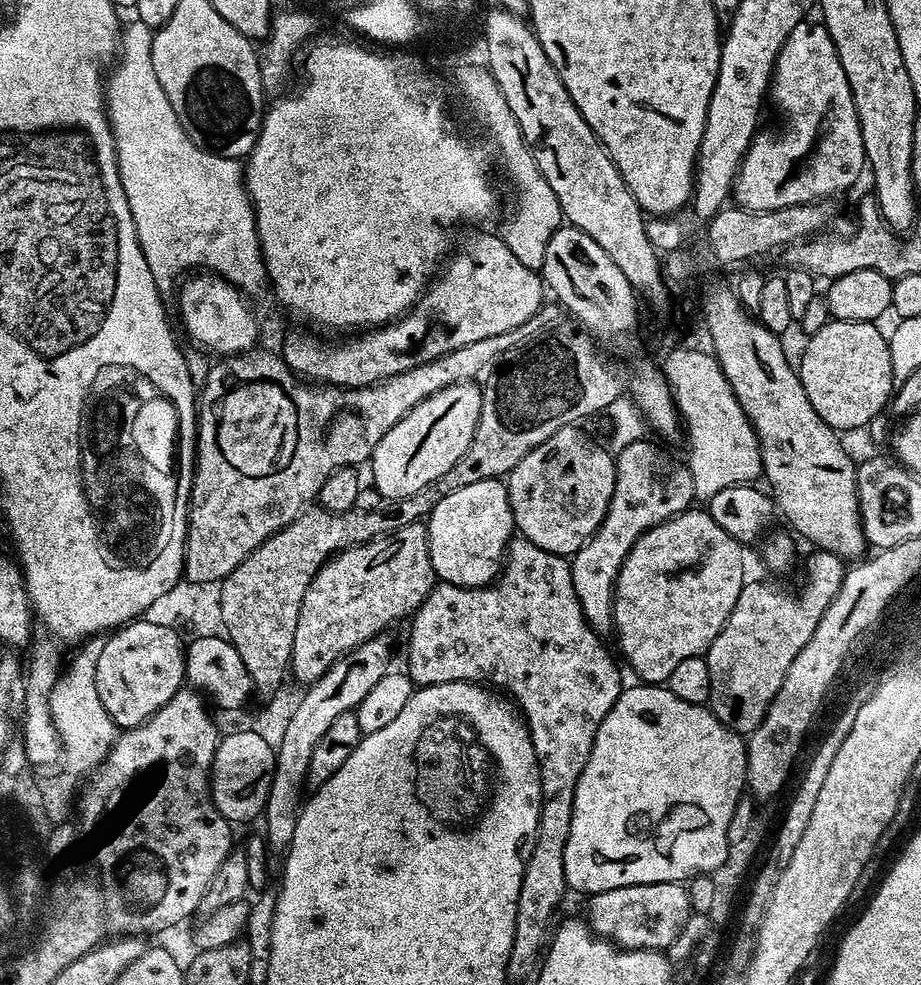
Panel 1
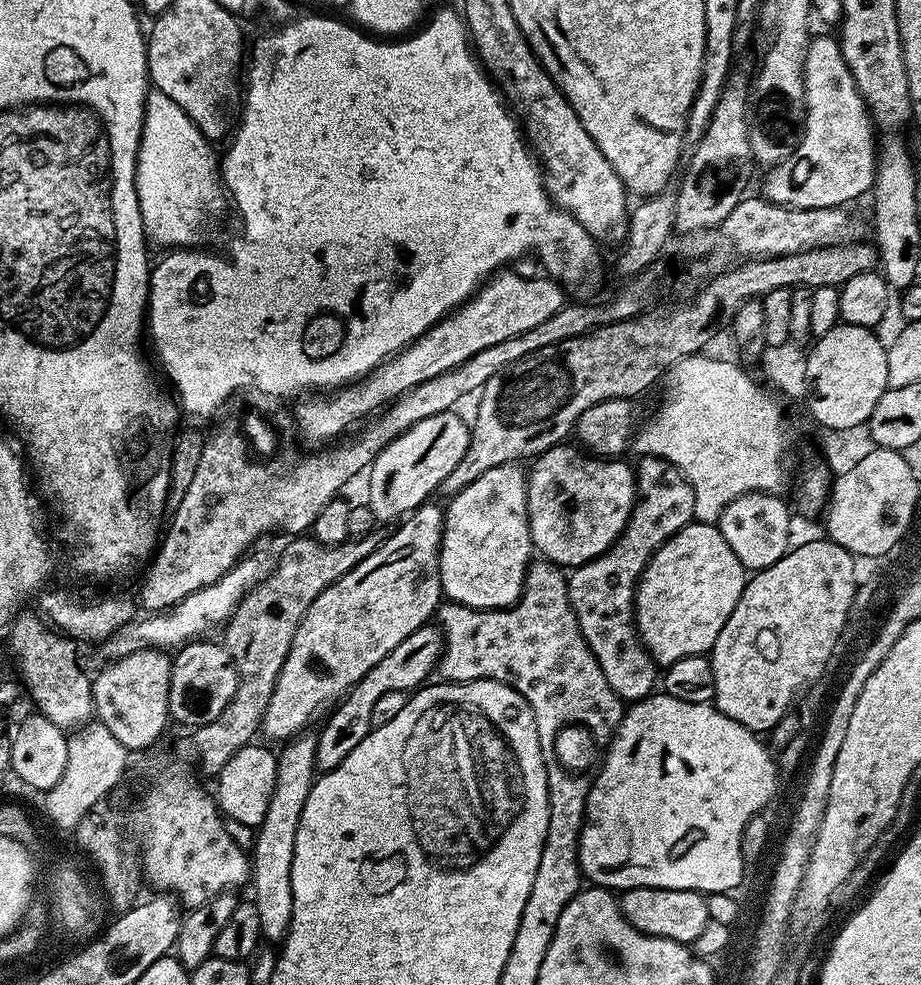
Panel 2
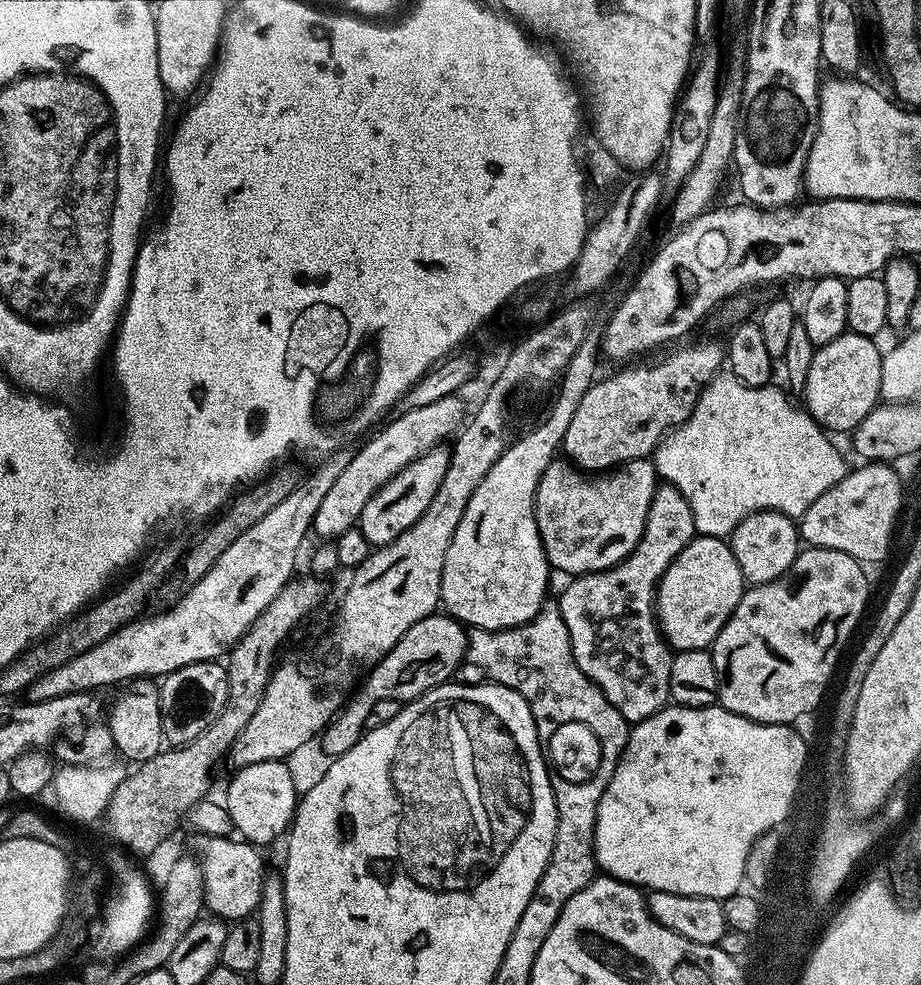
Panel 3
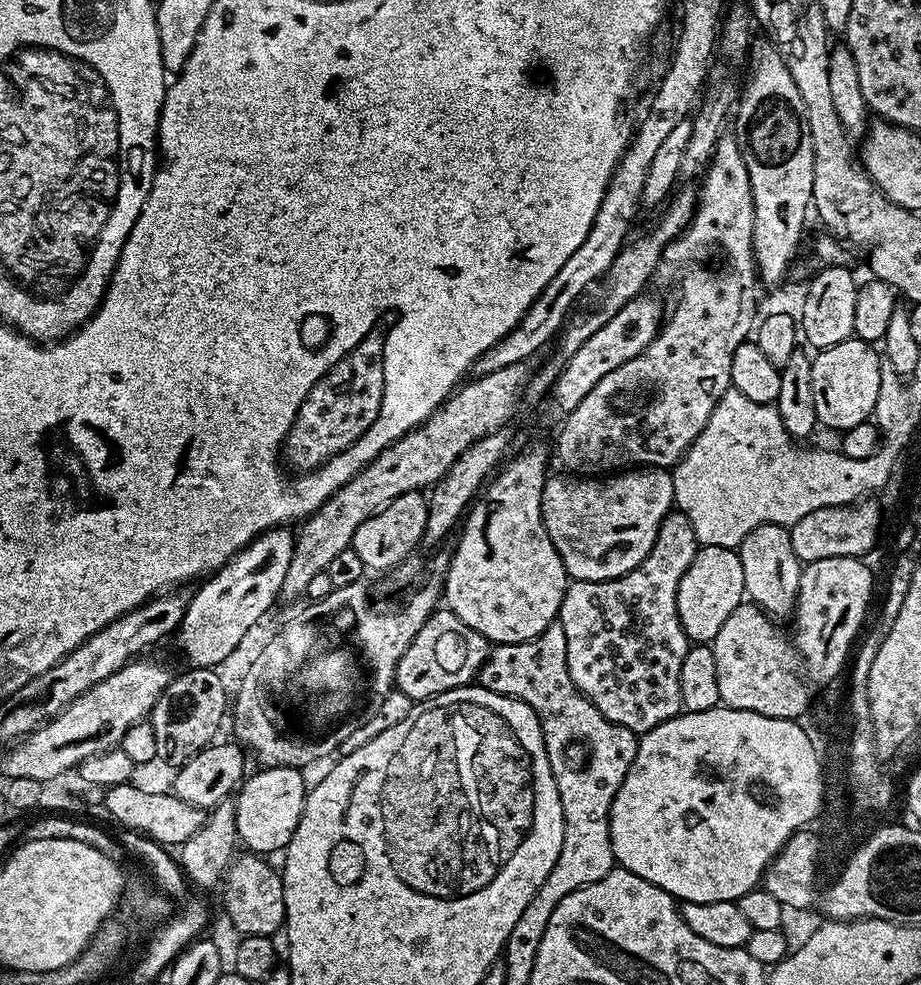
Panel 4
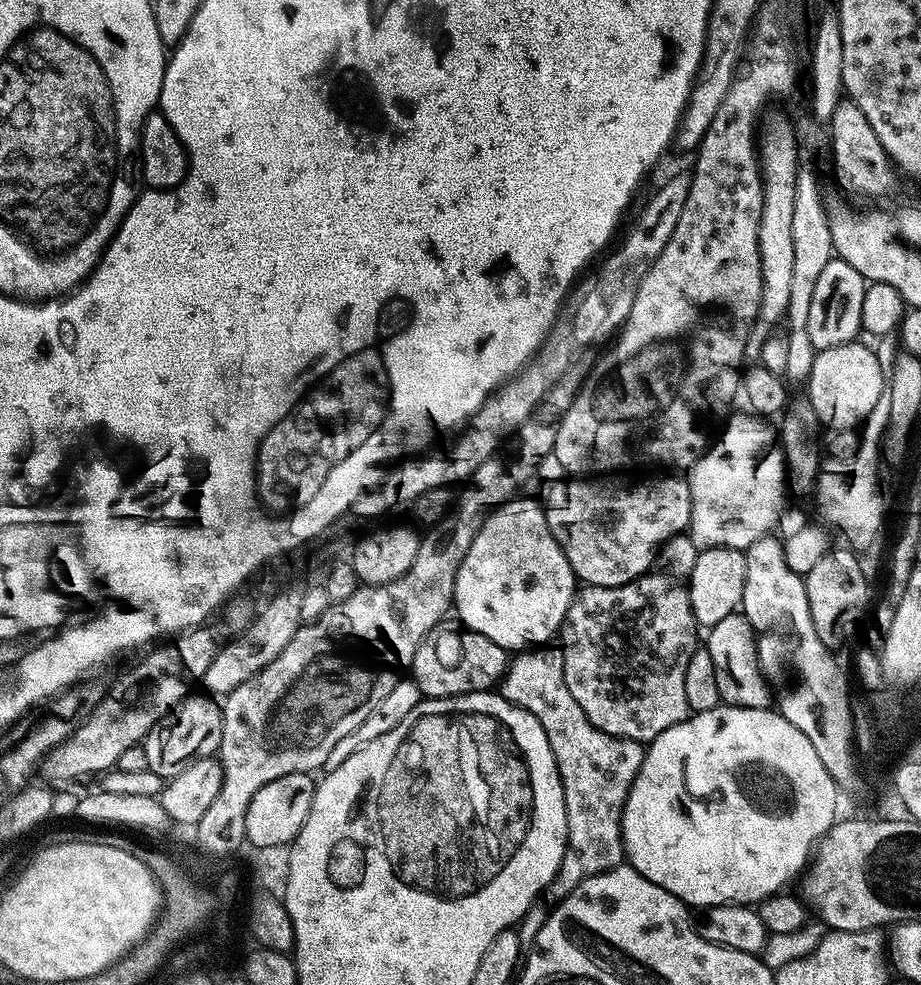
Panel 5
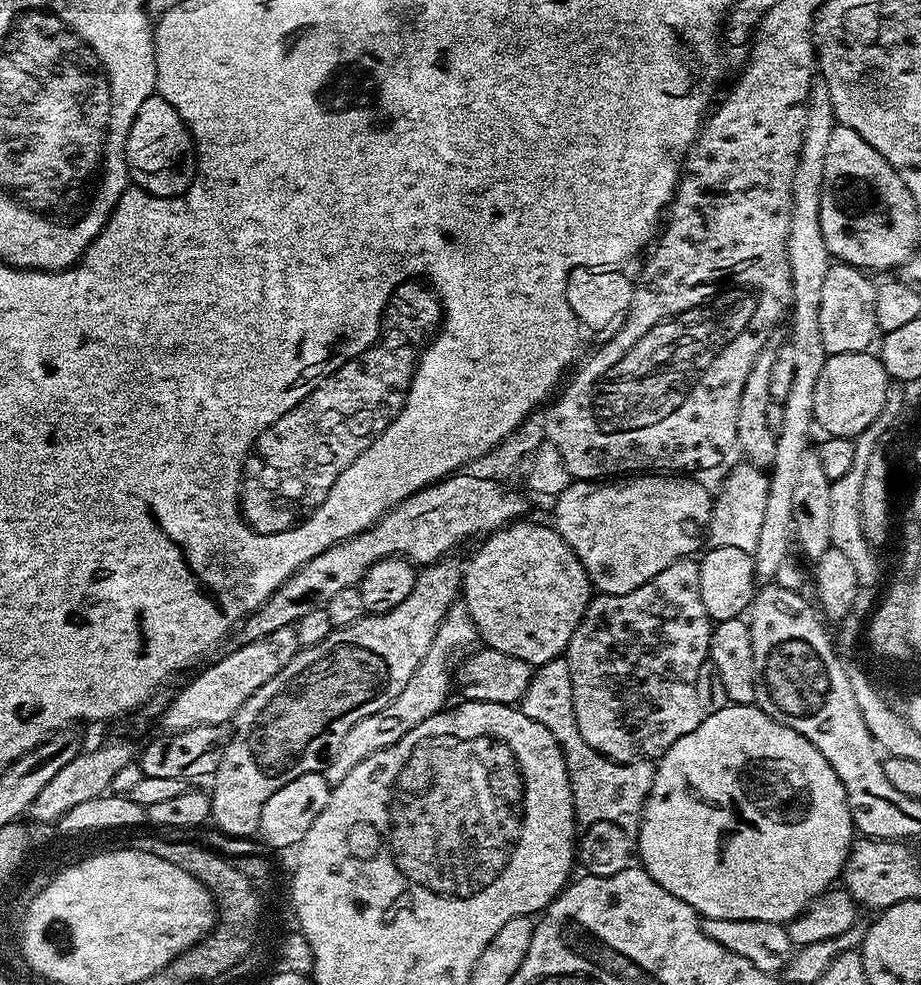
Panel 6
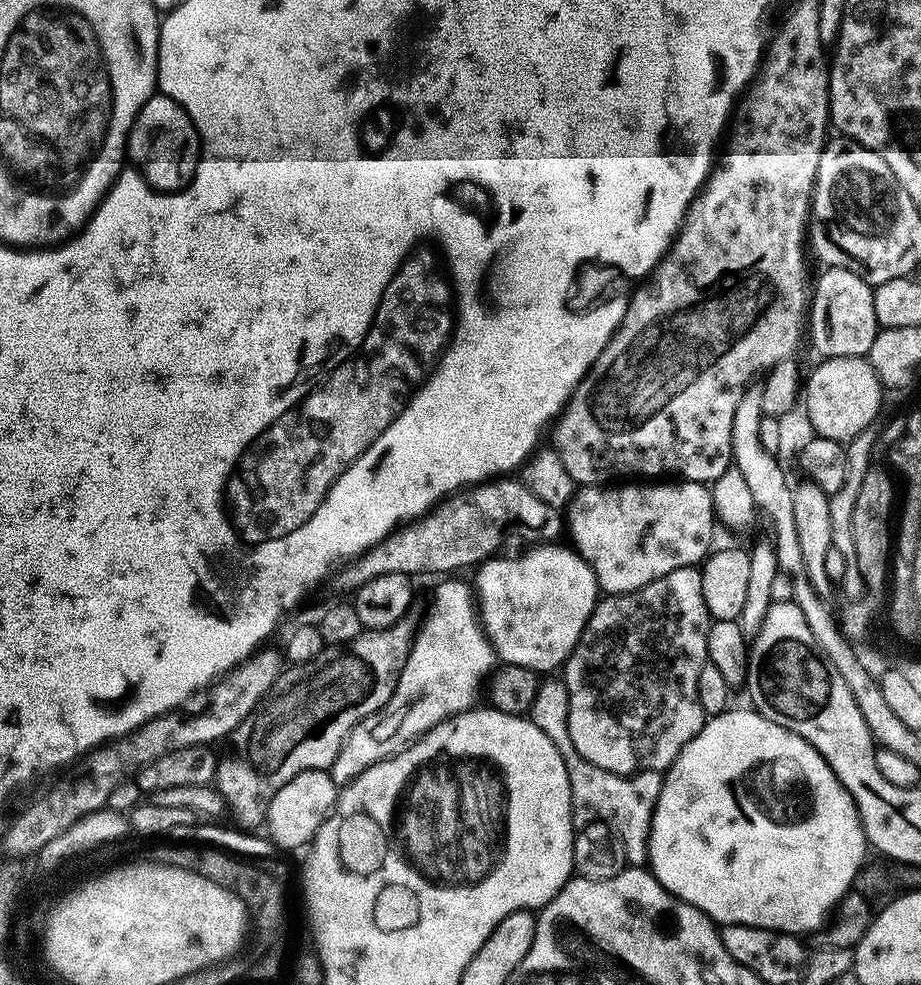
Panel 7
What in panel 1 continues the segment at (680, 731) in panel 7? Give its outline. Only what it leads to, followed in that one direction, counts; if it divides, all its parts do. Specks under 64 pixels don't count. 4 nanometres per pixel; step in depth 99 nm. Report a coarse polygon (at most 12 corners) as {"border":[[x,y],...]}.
{"border":[[651,438],[615,453],[610,506],[570,558],[601,638],[646,530],[693,507],[687,463]]}

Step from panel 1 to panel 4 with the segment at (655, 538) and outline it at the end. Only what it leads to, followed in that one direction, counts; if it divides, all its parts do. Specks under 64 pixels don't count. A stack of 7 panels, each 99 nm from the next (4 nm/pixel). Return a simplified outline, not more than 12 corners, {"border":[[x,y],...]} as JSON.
{"border":[[703,545],[678,582],[678,618],[710,642],[745,603],[740,553]]}

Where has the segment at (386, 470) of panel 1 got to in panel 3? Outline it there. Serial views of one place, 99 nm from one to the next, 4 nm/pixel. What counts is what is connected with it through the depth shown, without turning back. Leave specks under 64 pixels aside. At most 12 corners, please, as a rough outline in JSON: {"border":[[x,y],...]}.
{"border":[[447,447],[407,464],[366,502],[368,545],[394,542],[434,502]]}

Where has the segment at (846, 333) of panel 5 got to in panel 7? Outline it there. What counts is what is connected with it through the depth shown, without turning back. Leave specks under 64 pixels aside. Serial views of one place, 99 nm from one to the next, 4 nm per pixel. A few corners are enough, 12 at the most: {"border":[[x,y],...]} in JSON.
{"border":[[823,269],[806,328],[821,357],[867,357],[873,285]]}

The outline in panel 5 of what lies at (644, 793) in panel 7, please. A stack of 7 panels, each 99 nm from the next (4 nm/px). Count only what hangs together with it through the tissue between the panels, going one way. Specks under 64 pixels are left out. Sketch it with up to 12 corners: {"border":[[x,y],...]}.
{"border":[[559,646],[517,651],[498,694],[546,730],[568,845],[518,925],[535,944],[586,878],[625,863],[620,819],[641,741],[606,734]]}

